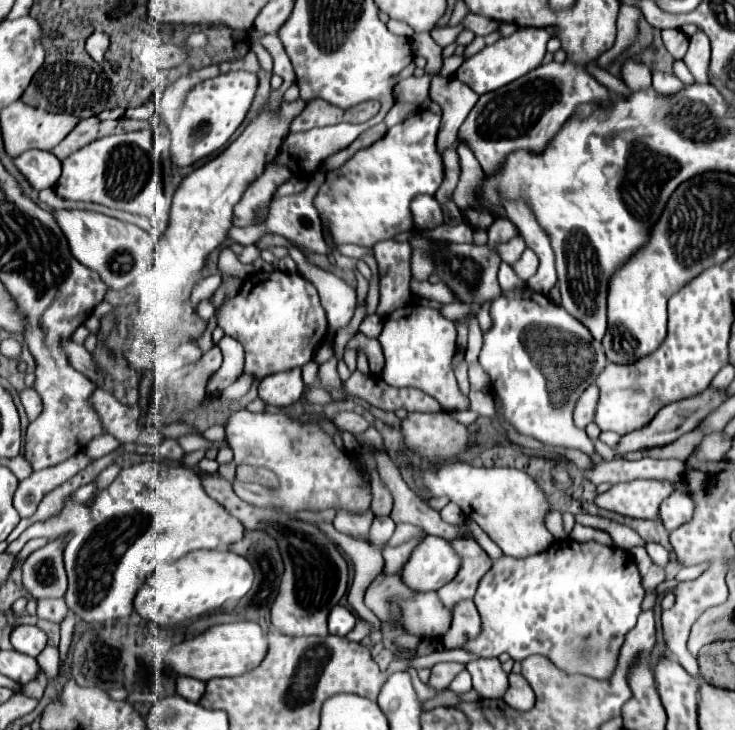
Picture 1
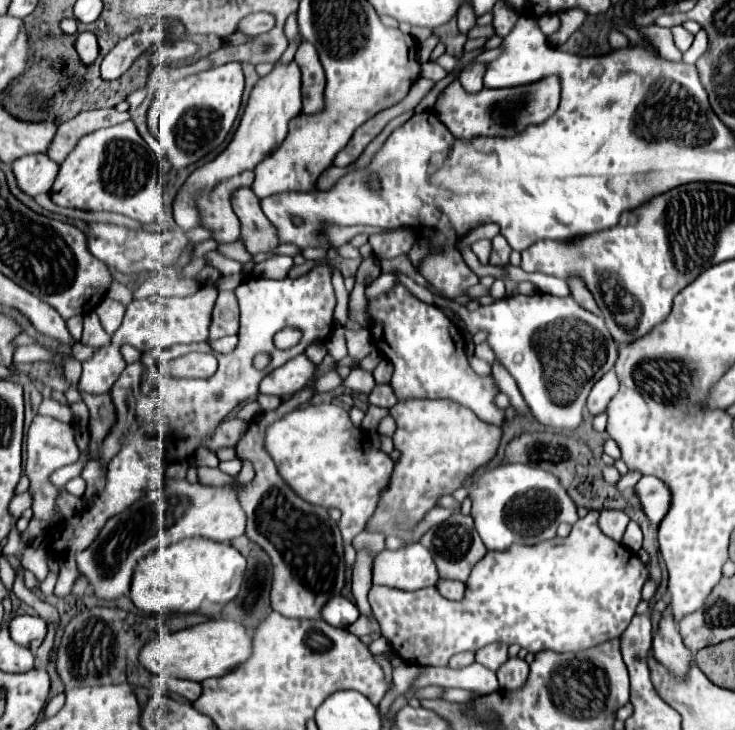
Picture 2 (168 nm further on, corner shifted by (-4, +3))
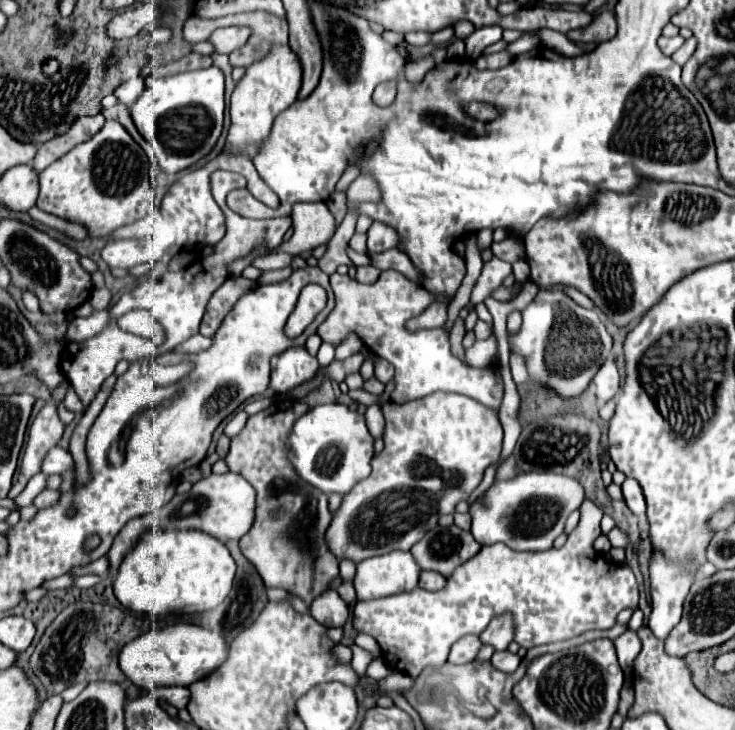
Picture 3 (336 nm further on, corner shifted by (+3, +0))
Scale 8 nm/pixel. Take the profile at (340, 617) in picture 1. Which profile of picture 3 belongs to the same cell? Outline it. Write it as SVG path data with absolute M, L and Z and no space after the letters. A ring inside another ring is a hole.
M326 590L322 598L316 598L310 604L310 614L322 626L332 628L332 626L344 626L350 616L350 610L348 610L348 604L338 596L336 590Z

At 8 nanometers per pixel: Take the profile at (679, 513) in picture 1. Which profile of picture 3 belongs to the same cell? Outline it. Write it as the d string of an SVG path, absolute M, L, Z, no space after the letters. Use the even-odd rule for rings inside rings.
M626 478L622 484L622 492L624 492L624 502L628 504L628 508L640 518L640 524L646 526L646 498L640 484L634 478Z

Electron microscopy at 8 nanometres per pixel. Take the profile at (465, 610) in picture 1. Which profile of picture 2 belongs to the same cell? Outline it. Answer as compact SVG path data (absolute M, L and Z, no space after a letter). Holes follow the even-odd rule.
M439 577L435 587L439 589L439 593L445 599L451 599L451 601L461 601L463 595L465 595L465 583L457 583L457 581L451 581L451 579L441 579Z

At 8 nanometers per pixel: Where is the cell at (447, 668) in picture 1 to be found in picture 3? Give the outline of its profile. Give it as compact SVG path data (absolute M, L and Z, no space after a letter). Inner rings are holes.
M466 636L466 638L460 638L452 650L450 650L450 656L448 656L448 662L450 664L468 664L476 658L478 650L480 650L480 642L478 642L478 636Z

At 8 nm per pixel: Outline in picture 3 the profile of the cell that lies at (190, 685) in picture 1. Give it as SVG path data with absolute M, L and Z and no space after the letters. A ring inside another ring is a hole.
M162 686L162 688L154 690L154 696L168 700L176 708L186 708L186 704L190 700L190 692L184 686Z

